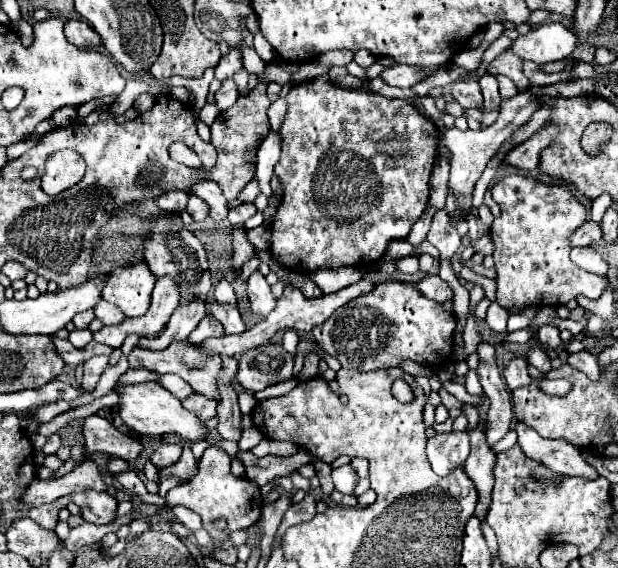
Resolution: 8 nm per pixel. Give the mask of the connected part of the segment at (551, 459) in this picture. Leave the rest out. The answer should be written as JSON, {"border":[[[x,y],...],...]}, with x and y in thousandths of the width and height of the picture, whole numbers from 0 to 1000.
{"border":[[[845,741],[838,745],[838,783],[851,798],[851,805],[890,822],[900,833],[935,836],[948,843],[968,840],[964,826],[948,819],[935,787],[909,773],[880,773]]]}

